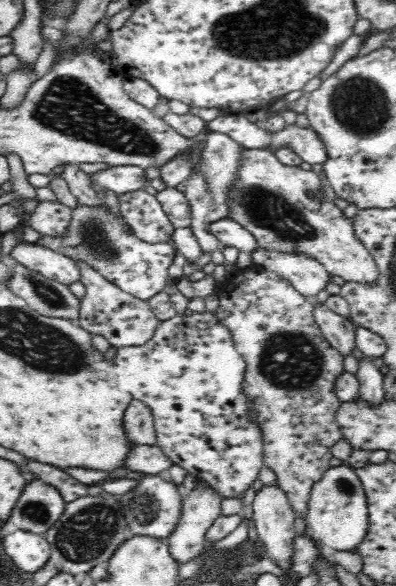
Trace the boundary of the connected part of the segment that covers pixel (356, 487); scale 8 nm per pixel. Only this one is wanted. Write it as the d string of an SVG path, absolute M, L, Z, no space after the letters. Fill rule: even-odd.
M333 463L322 479L314 484L304 518L316 541L334 550L354 551L368 534L368 508L364 488L352 466Z

